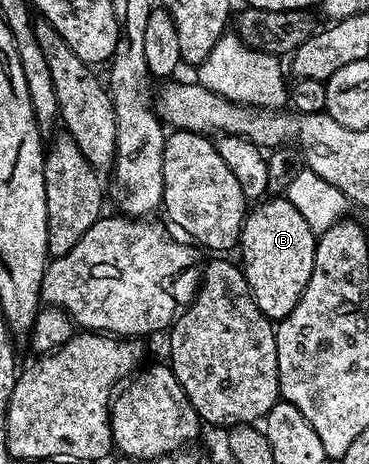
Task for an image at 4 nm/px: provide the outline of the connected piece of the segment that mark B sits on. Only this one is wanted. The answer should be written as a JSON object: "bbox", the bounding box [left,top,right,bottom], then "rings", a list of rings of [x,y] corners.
{"bbox":[240,197,316,321],"rings":[[[270,197],[259,202],[255,207],[258,208],[255,211],[253,208],[242,222],[240,266],[246,274],[246,280],[250,286],[250,296],[256,301],[260,313],[264,313],[264,317],[268,320],[281,321],[284,317],[288,317],[288,313],[292,313],[292,309],[296,309],[296,305],[308,285],[308,277],[312,277],[316,233],[310,228],[308,221],[304,221],[304,217],[300,217],[296,205],[292,205],[285,197]]]}

